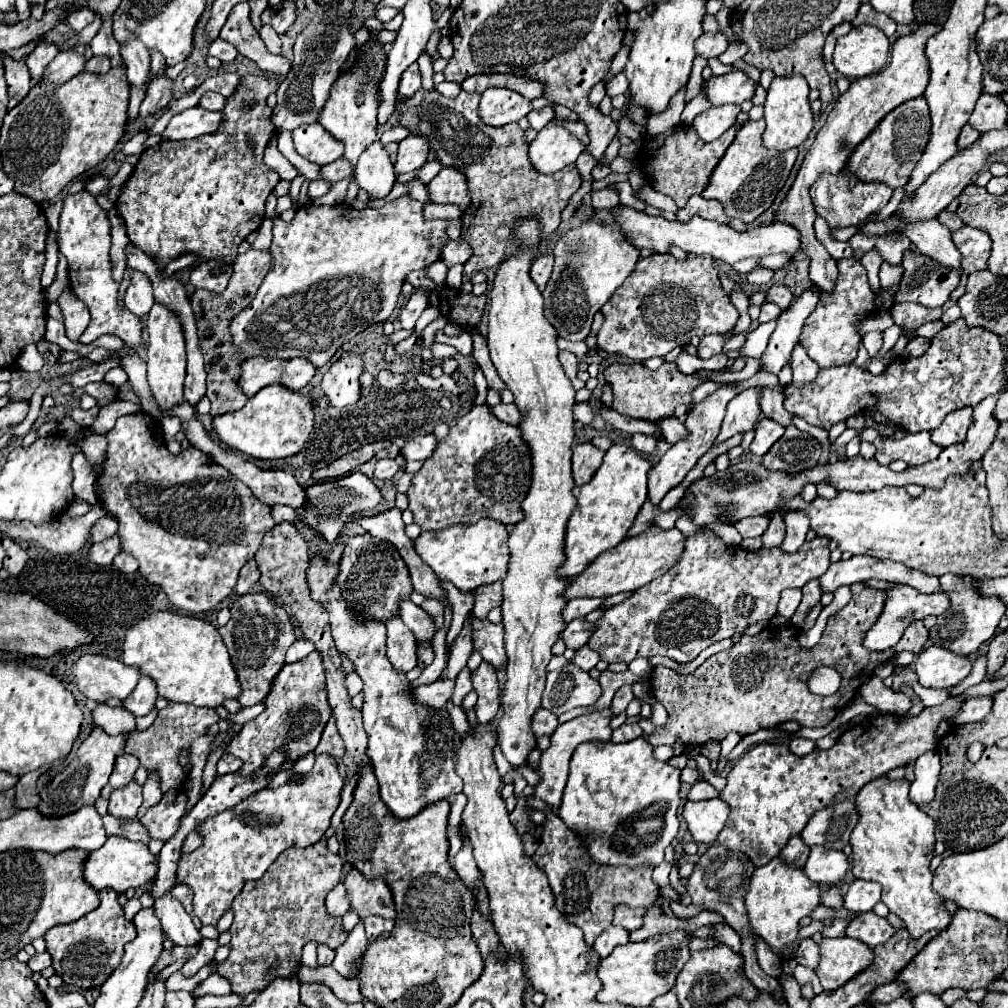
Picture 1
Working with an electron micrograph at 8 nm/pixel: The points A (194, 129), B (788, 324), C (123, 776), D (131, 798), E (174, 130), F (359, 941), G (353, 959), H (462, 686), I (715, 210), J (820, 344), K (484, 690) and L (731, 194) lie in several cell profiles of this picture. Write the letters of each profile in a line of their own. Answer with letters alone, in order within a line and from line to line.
A E
B
C
D
F G
H
I
J
K
L

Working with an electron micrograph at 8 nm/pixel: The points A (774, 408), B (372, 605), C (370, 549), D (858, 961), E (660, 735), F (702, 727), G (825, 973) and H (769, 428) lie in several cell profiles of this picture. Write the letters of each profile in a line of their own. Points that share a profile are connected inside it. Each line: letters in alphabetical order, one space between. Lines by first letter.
A
B C
D G
E F
H

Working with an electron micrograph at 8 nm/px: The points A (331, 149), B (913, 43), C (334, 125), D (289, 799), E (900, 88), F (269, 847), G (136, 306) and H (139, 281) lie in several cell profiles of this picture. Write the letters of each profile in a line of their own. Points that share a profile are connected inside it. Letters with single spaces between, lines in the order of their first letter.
A
B E
C
D F
G H

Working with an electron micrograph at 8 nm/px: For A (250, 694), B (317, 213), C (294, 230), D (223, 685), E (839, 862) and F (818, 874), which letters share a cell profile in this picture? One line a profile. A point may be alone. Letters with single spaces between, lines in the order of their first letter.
A
B C
D
E F

